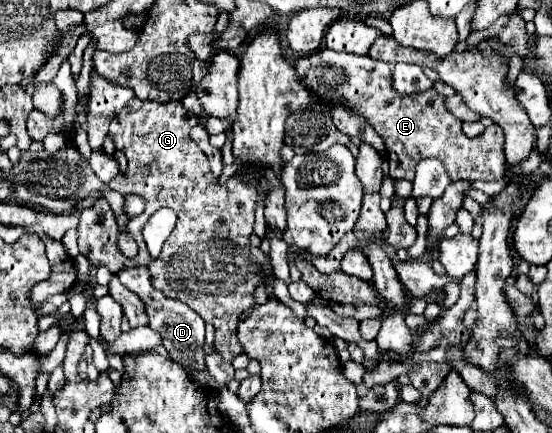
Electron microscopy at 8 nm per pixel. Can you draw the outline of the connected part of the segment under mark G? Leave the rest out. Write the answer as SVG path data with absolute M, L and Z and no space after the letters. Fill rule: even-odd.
M134 99L126 109L122 109L122 113L118 113L118 117L114 117L110 123L110 135L114 145L126 153L128 169L124 175L116 175L109 187L123 196L129 193L142 195L146 201L144 213L130 219L124 229L138 243L138 255L134 259L126 259L120 253L118 237L122 229L114 219L106 219L106 211L100 211L100 203L90 209L82 209L78 223L78 247L94 267L104 265L112 273L118 273L124 267L148 265L150 275L154 275L162 285L172 281L170 267L178 267L176 263L184 261L184 291L180 293L170 287L160 289L166 289L166 297L180 299L194 309L204 323L212 323L216 327L214 349L230 361L242 353L242 345L236 337L236 323L246 309L256 305L254 291L258 285L266 285L270 257L250 243L250 235L254 231L254 205L258 199L254 181L246 177L246 171L240 171L226 183L218 183L210 173L206 155L190 139L190 129L194 125L198 125L198 117L184 109L176 99L168 103ZM160 207L174 209L178 221L174 233L164 243L162 253L152 259L142 239L142 229L148 217ZM204 267L216 267L216 293L206 293L204 281L208 281L208 271Z

